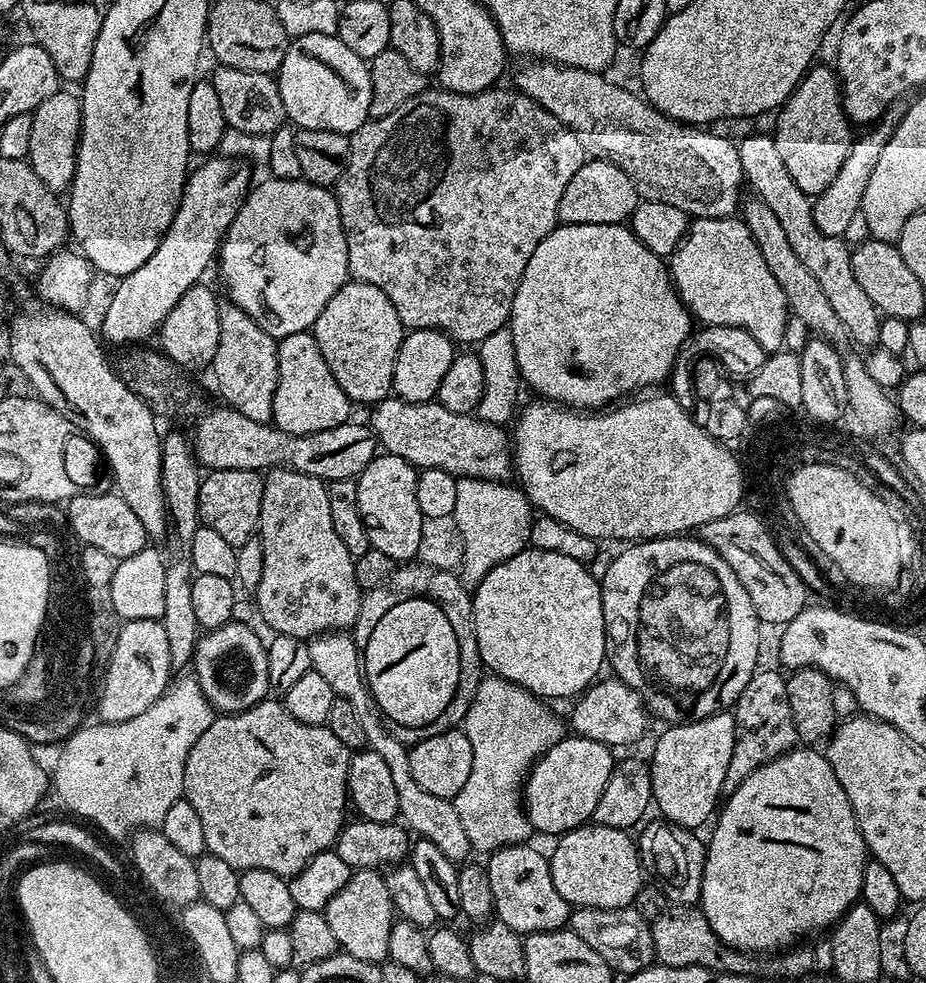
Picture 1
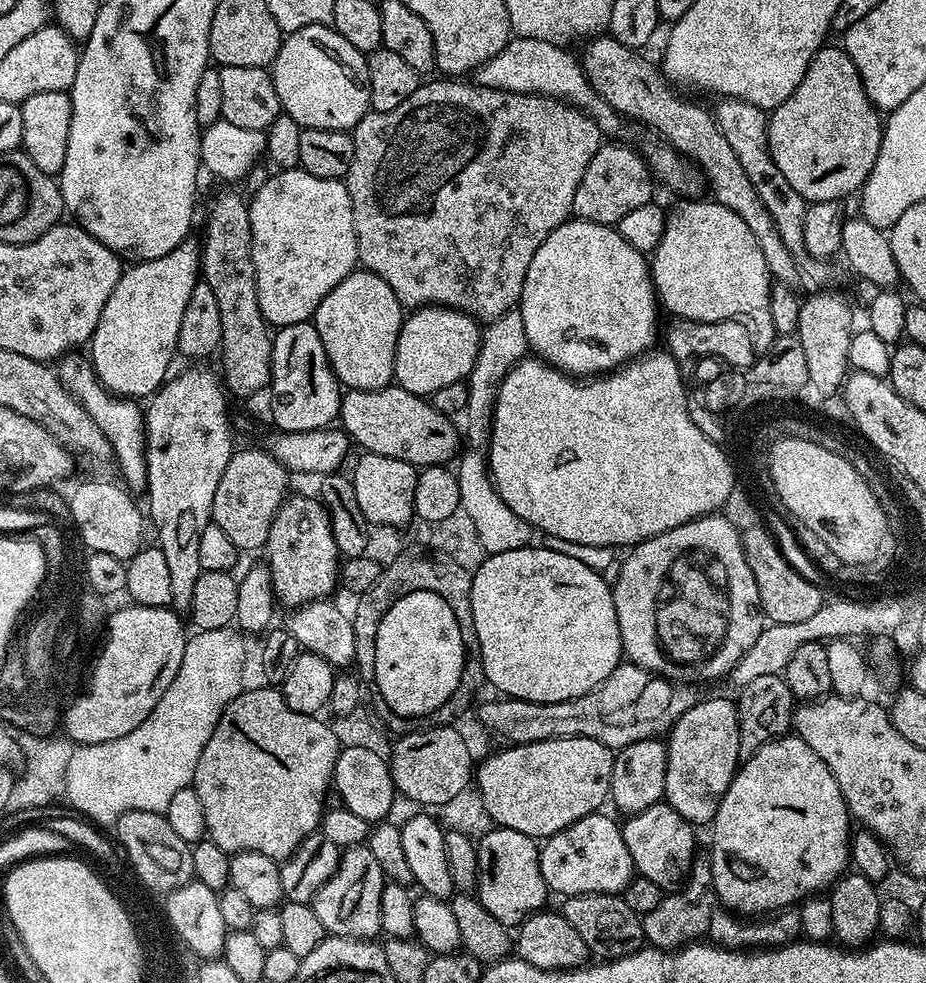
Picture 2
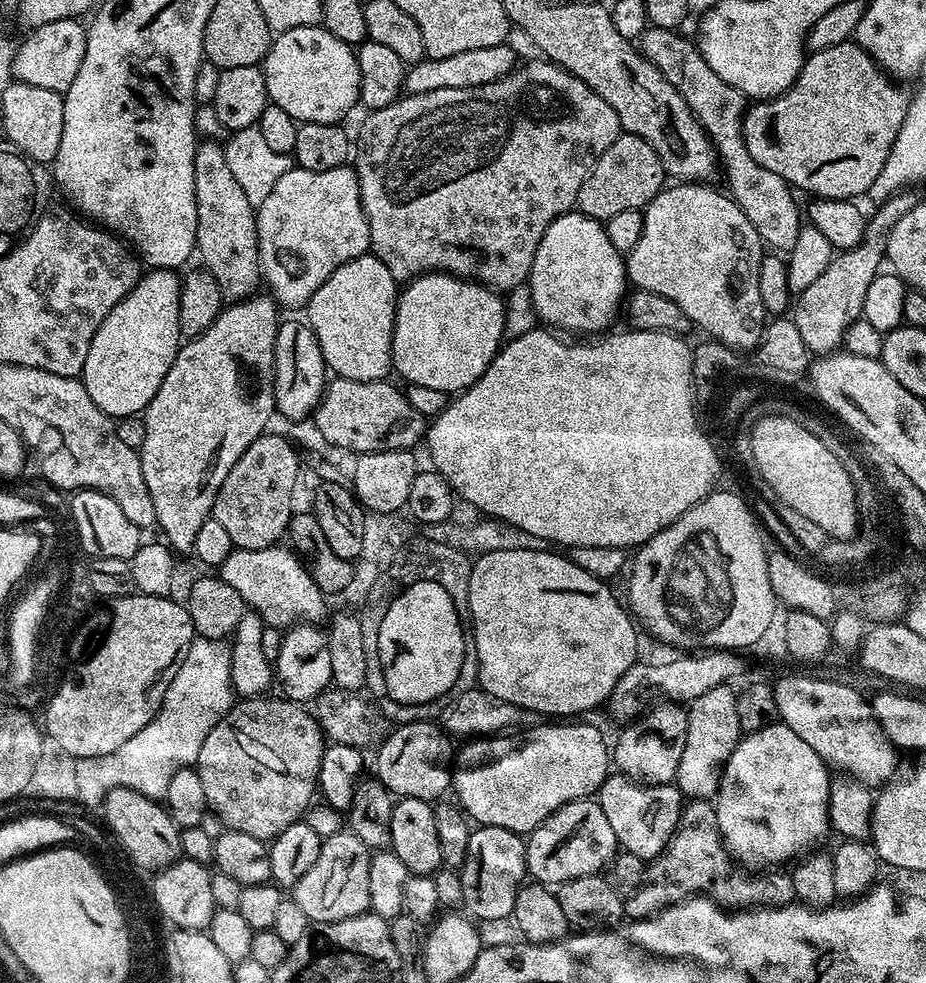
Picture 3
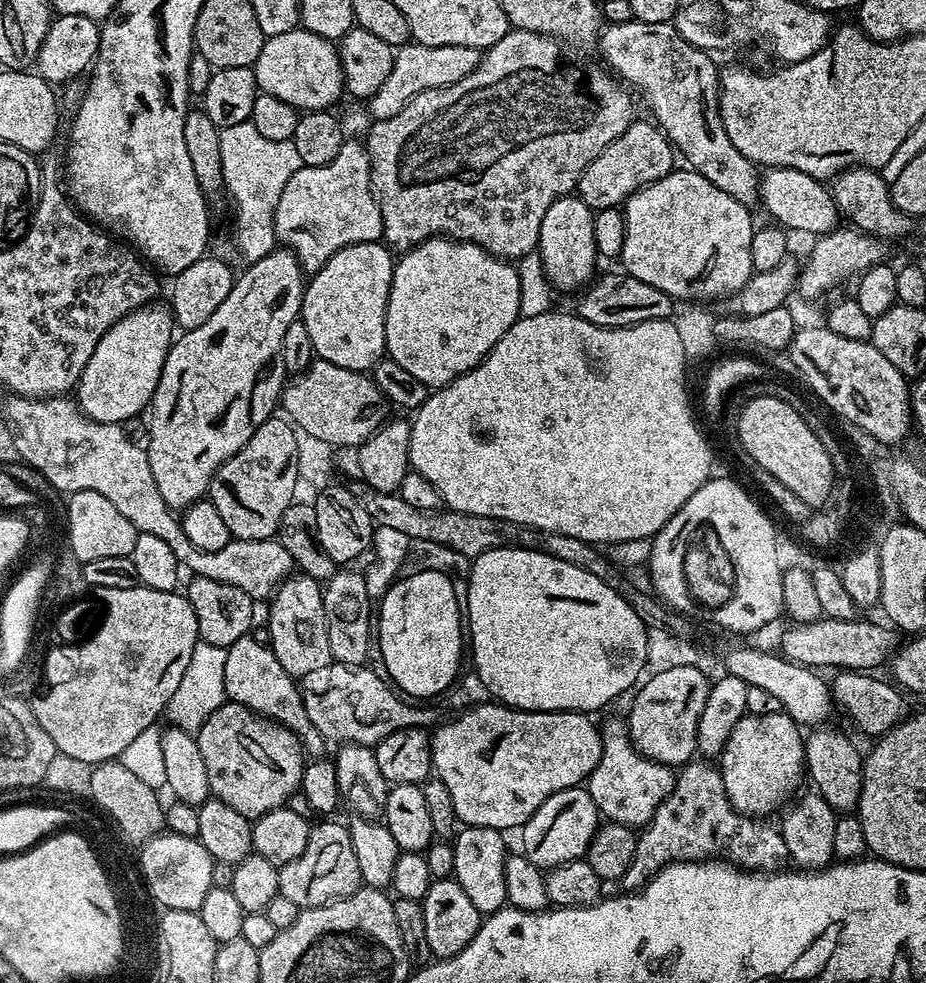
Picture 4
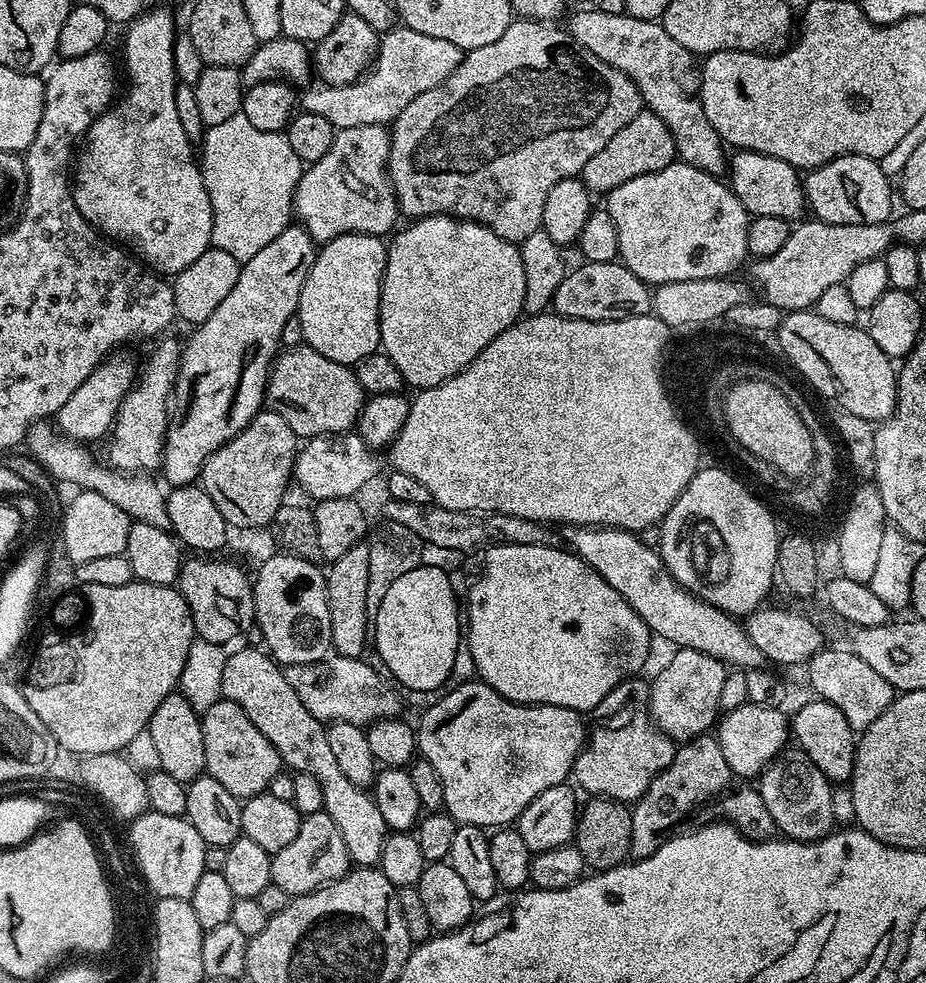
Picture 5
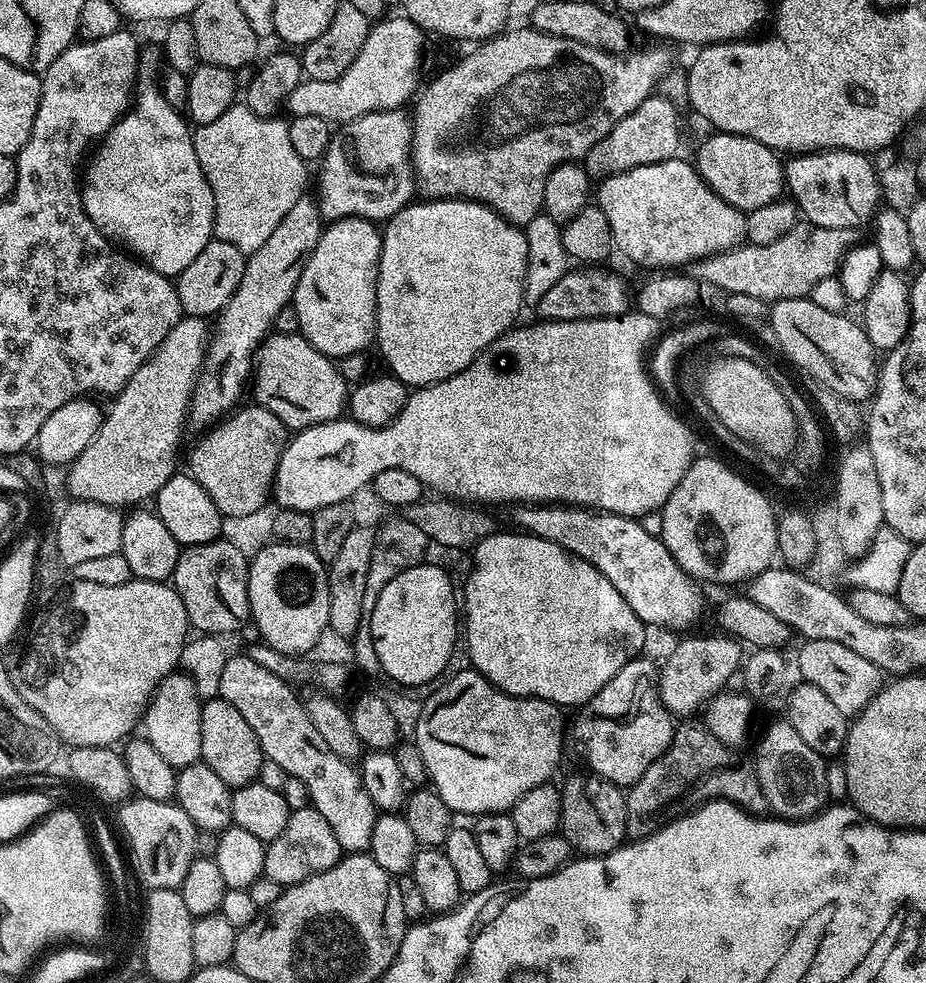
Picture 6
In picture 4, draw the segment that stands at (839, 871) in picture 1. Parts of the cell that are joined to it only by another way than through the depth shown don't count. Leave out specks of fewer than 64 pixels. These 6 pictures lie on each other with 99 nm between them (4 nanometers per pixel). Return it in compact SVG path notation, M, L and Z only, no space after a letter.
M783 710L757 716L745 714L734 726L734 730L730 730L730 738L718 757L718 767L732 807L738 812L743 812L748 818L764 816L767 812L779 813L797 795L796 787L799 786L800 779L805 779L804 742L801 725L791 720Z

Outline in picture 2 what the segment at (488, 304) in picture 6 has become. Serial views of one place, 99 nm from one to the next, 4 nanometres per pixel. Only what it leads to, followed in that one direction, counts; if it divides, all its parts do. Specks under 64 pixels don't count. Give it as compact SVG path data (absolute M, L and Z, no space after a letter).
M429 306L409 311L404 317L404 325L400 327L398 346L394 354L395 383L410 394L431 398L444 386L467 381L475 359L478 358L481 339L482 328L476 317L467 316L464 312L459 312L457 308Z

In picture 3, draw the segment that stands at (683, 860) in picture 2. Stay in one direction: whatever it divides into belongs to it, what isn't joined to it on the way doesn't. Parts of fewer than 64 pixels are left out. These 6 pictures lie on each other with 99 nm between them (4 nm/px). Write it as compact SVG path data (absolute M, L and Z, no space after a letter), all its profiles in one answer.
M609 774L602 782L598 799L610 827L614 829L617 845L647 862L664 853L664 847L680 821L680 809L686 797L675 783L638 784L628 776Z

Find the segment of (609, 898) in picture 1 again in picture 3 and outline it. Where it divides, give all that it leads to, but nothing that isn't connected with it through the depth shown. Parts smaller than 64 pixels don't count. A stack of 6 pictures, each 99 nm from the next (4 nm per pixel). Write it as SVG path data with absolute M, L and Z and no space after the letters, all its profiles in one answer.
M585 798L558 806L554 814L547 816L533 832L527 833L524 849L528 876L538 884L559 886L574 878L603 873L615 858L618 845L599 799Z

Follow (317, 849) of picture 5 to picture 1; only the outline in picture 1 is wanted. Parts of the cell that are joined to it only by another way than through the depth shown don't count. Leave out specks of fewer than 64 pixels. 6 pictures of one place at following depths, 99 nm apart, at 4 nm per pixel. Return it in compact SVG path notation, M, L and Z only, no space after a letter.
M376 870L353 871L350 882L330 900L323 910L331 933L345 953L362 962L380 964L388 959L394 909L384 876Z

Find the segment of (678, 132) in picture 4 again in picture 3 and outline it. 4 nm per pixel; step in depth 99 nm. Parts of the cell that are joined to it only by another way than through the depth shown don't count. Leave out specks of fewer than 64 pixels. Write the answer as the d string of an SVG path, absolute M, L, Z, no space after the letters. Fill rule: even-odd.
M647 27L644 35L638 41L639 51L658 69L682 94L686 106L698 119L700 125L712 143L716 145L718 164L722 169L722 180L728 183L727 195L731 196L737 206L750 218L750 226L758 230L761 241L768 244L769 249L780 254L791 252L802 227L802 208L796 205L793 189L774 170L766 170L766 166L758 166L754 158L750 158L750 150L746 150L744 141L744 113L746 111L746 97L734 86L722 82L714 70L702 58L699 47L692 44L679 31L670 28ZM801 216L801 220L800 220Z

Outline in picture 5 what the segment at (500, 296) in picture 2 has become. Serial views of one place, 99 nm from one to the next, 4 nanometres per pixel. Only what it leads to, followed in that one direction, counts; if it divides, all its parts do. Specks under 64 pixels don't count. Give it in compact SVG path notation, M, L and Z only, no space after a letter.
M527 18L513 19L512 25L498 38L498 42L490 42L490 46L478 46L471 49L465 55L463 63L438 86L418 94L398 114L398 118L393 120L390 125L390 150L388 151L388 177L392 180L392 188L396 192L396 203L399 211L408 215L408 218L419 218L422 216L455 216L457 220L473 220L475 224L485 224L494 234L498 234L503 240L509 240L511 244L519 246L530 234L541 231L542 210L546 210L546 194L550 194L553 186L558 186L571 176L579 177L581 170L634 118L642 111L642 101L638 86L622 70L614 70L602 58L590 54L582 45L577 44L563 27L557 26L552 22L542 20L530 20Z

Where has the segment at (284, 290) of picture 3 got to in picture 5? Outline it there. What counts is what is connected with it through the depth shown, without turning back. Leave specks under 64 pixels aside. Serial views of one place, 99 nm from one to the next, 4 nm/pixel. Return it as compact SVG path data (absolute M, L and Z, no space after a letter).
M382 124L341 128L329 152L303 169L296 188L294 216L317 245L355 232L384 238L397 227L396 192L388 177L391 141L389 129Z

